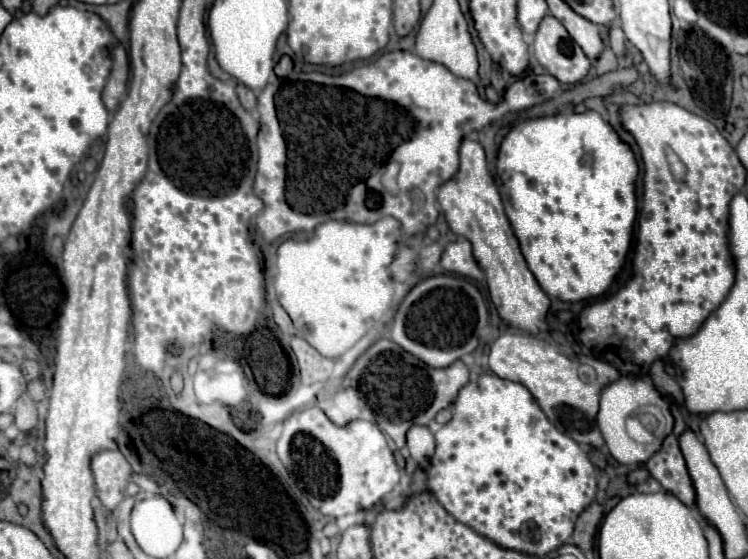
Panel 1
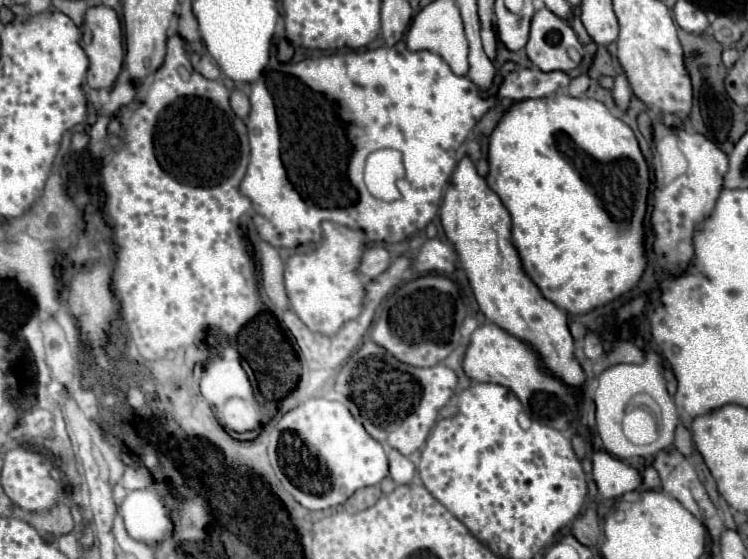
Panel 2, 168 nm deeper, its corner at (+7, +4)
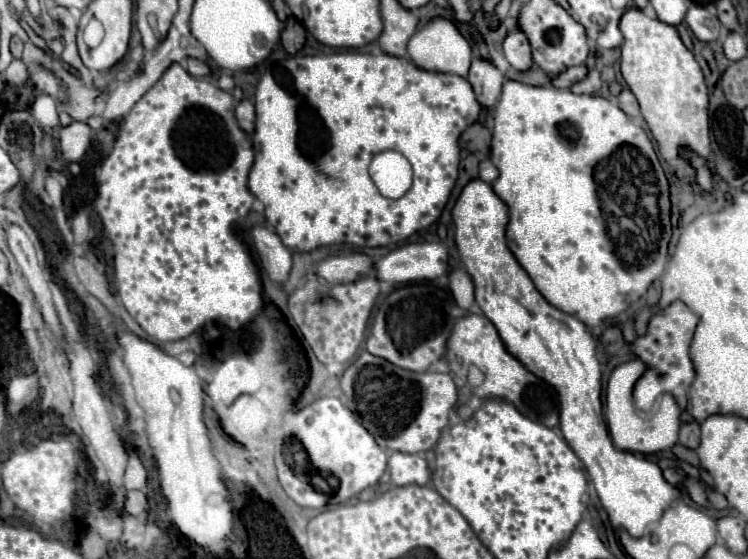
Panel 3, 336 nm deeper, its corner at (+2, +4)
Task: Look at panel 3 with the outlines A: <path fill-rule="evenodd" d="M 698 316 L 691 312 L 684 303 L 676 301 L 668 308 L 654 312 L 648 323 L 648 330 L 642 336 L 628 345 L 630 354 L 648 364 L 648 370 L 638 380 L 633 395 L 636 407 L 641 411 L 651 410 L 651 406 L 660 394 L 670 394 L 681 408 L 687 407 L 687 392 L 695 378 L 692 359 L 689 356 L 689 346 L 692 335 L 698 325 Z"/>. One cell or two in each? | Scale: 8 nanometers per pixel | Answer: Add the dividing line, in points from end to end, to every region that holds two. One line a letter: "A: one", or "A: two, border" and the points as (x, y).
A: one

